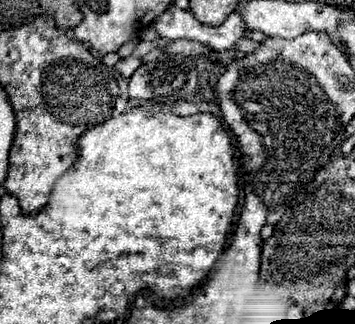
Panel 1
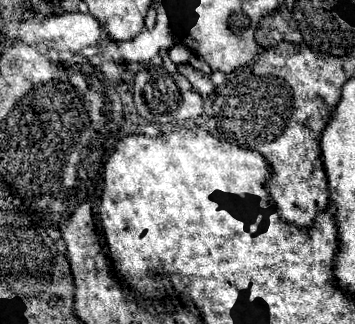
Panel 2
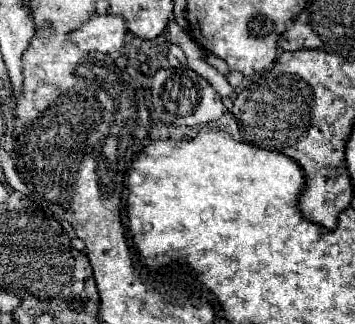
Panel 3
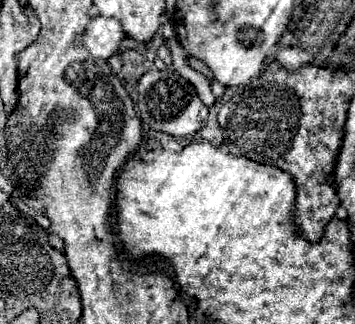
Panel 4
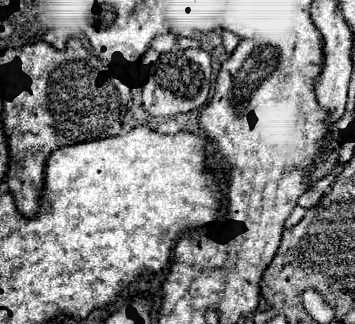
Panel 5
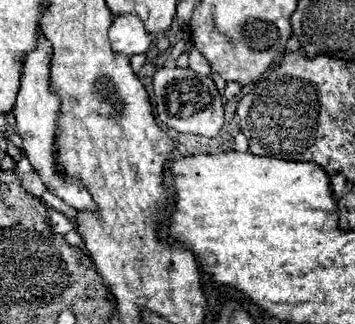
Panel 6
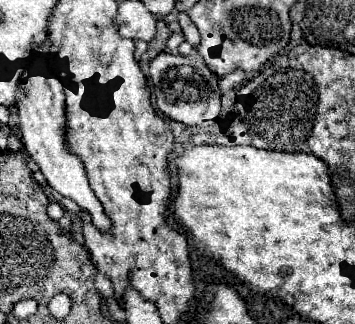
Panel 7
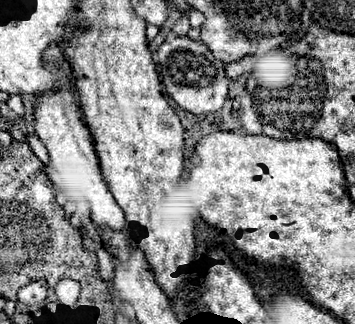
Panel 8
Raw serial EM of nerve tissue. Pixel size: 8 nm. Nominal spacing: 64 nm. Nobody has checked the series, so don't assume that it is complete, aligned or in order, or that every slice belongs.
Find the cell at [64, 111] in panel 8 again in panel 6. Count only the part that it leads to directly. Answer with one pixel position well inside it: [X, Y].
[36, 110]

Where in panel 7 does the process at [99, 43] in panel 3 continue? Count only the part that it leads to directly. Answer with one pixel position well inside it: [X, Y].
[134, 22]

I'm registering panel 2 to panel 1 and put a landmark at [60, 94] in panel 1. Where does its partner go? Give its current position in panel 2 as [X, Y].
[272, 114]

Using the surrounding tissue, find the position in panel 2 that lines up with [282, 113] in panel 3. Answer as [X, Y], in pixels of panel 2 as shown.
[262, 111]

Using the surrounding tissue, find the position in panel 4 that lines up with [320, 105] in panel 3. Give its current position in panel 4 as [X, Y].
[306, 118]

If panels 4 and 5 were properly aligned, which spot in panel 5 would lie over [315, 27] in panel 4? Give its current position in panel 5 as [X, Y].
[36, 5]

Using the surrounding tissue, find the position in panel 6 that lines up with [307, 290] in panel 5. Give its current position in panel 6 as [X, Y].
[67, 317]

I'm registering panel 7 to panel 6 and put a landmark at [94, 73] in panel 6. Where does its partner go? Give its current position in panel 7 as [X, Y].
[93, 60]

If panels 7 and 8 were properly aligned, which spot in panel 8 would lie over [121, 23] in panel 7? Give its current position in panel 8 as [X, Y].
[129, 10]

